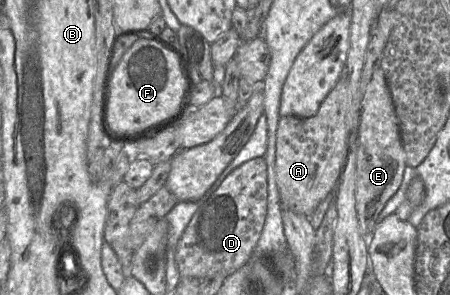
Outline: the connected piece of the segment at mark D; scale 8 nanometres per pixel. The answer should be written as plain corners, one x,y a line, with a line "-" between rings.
257,157
257,158
253,158
251,160
248,160
246,162
244,162
243,164
241,164
240,166
238,166
237,168
235,168
225,179
224,181
220,184
220,186
209,196
209,197
202,197
199,201
193,201
193,202
198,202
199,203
199,207
197,209
197,211
194,213
193,217
191,218
190,222
188,223
187,227
185,228
177,246
176,246
176,250
175,250
175,261
177,264
177,268
179,270
179,273
181,275
181,278
197,278
197,279
204,279
210,275
225,275
226,277
229,277
230,275
232,275
233,273
235,273
238,269
240,269
244,264
246,264
253,253
253,250
259,240
259,237
261,235
263,226
264,226
264,222
266,219
266,214
267,214
267,197
268,197
268,181
267,181
267,165
265,162
265,159
263,157

